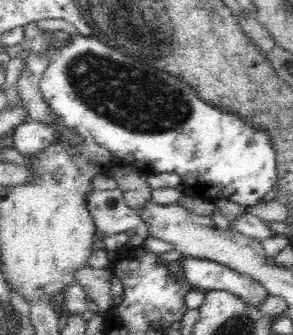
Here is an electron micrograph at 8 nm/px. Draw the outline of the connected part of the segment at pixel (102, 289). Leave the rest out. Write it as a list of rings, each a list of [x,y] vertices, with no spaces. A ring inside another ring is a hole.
[[[91,266],[81,267],[75,274],[75,282],[84,288],[86,296],[98,305],[100,312],[106,314],[113,306],[110,280],[114,273],[110,268],[94,269]]]

